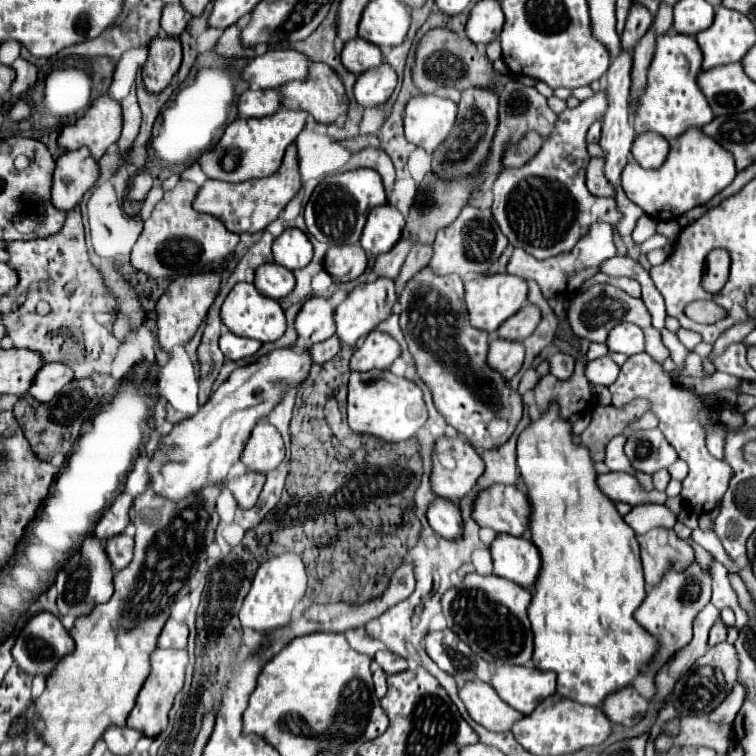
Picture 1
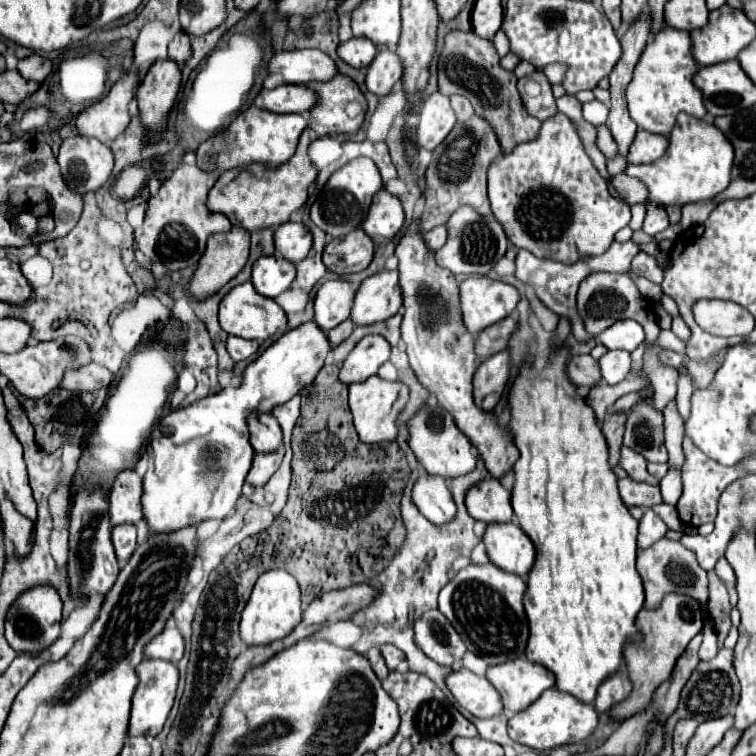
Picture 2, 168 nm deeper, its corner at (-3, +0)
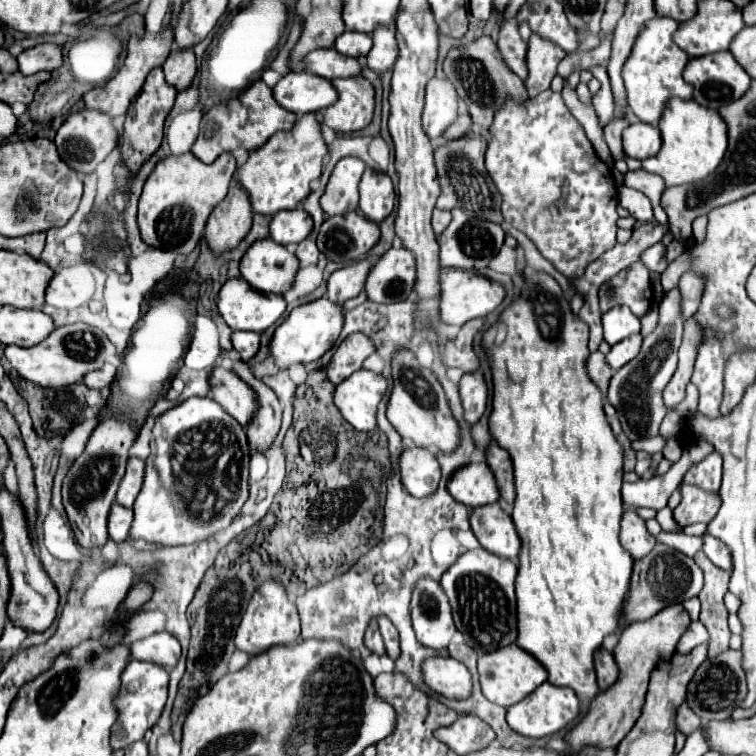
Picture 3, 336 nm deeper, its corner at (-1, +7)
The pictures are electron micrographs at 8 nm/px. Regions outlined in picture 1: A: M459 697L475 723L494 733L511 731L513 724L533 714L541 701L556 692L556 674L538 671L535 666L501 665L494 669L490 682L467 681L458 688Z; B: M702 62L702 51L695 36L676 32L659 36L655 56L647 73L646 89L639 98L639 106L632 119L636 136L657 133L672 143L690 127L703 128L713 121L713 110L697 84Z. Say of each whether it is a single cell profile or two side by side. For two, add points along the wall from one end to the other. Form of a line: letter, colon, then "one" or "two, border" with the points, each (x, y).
A: two, border (490, 682), (489, 684), (492, 688), (509, 705), (524, 715)
B: one

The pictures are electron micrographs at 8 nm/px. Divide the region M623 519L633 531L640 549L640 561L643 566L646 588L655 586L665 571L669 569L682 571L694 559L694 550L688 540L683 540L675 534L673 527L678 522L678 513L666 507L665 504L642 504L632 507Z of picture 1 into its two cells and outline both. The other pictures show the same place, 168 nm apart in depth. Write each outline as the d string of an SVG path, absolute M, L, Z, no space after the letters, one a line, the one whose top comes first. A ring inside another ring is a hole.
M648 503L632 507L623 519L636 535L641 535L654 527L673 528L678 522L678 513L671 511L665 504Z
M654 527L650 531L641 535L636 535L639 549L640 561L643 566L646 588L650 589L655 586L665 571L669 569L682 571L687 568L687 564L692 563L694 559L694 550L688 540L683 540L675 534L673 528Z

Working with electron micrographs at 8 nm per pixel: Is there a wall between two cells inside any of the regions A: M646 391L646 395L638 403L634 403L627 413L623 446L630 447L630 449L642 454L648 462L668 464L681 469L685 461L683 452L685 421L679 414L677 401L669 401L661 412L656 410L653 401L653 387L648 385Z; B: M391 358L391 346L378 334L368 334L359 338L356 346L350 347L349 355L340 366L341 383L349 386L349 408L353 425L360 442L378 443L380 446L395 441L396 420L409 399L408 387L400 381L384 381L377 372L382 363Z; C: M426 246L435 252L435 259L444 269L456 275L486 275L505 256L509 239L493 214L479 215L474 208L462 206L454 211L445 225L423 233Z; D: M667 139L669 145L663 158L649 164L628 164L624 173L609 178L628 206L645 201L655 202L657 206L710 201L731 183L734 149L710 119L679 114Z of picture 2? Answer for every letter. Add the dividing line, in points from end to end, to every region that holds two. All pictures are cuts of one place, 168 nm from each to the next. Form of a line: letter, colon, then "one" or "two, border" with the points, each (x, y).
A: two, border (663, 412), (662, 425), (664, 445), (668, 455), (667, 463)
B: two, border (376, 374), (368, 376), (360, 382), (352, 382), (348, 385)
C: two, border (445, 224), (445, 243), (438, 250), (434, 251)
D: two, border (625, 172), (644, 183), (648, 190), (649, 200)

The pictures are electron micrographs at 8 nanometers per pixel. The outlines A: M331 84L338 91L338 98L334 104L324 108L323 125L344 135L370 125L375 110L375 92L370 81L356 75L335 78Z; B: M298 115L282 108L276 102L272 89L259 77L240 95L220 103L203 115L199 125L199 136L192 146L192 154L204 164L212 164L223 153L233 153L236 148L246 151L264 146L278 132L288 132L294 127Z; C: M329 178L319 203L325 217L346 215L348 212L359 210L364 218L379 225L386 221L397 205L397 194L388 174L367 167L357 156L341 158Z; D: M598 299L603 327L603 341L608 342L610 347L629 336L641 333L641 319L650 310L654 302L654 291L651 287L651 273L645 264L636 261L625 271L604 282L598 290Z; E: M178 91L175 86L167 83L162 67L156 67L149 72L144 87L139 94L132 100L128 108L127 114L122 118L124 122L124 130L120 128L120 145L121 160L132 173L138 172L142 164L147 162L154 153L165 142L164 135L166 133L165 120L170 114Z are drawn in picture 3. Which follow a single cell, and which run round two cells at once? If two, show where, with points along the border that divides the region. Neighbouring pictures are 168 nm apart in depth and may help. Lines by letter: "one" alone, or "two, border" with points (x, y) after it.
A: one
B: one
C: two, border (367, 167), (359, 179), (358, 209)
D: two, border (602, 314), (614, 306), (626, 306), (640, 319)
E: one

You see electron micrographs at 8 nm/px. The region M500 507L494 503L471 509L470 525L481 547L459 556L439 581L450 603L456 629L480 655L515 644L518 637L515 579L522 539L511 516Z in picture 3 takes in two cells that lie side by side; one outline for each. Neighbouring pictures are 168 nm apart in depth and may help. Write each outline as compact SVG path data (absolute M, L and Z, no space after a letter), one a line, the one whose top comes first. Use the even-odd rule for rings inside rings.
M500 504L471 509L470 525L482 548L502 559L519 563L522 539L514 522Z
M480 547L459 556L458 560L441 576L439 583L450 603L456 629L464 636L468 646L480 655L495 652L516 642L518 637L515 594L517 565Z

